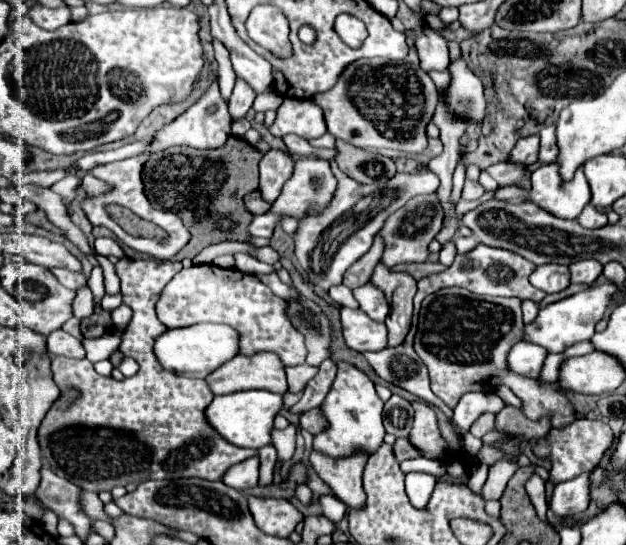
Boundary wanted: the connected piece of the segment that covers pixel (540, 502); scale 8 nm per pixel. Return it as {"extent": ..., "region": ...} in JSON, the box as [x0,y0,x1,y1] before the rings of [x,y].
{"extent":[527,476,547,518],"region":[[[531,476],[527,482],[527,494],[539,514],[539,518],[547,518],[547,498],[545,498],[545,482],[539,476]]]}

